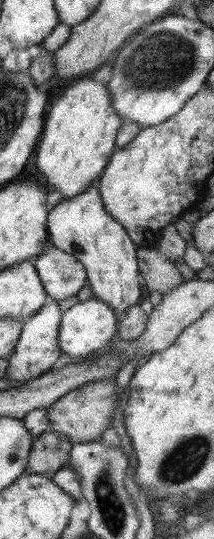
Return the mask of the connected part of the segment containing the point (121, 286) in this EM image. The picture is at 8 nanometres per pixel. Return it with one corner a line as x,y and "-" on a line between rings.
96,182
84,192
70,199
63,199
49,212
47,217
49,244
73,255
87,273
87,281
96,299
115,309
116,315
136,305
142,297
137,247
121,223
106,210

